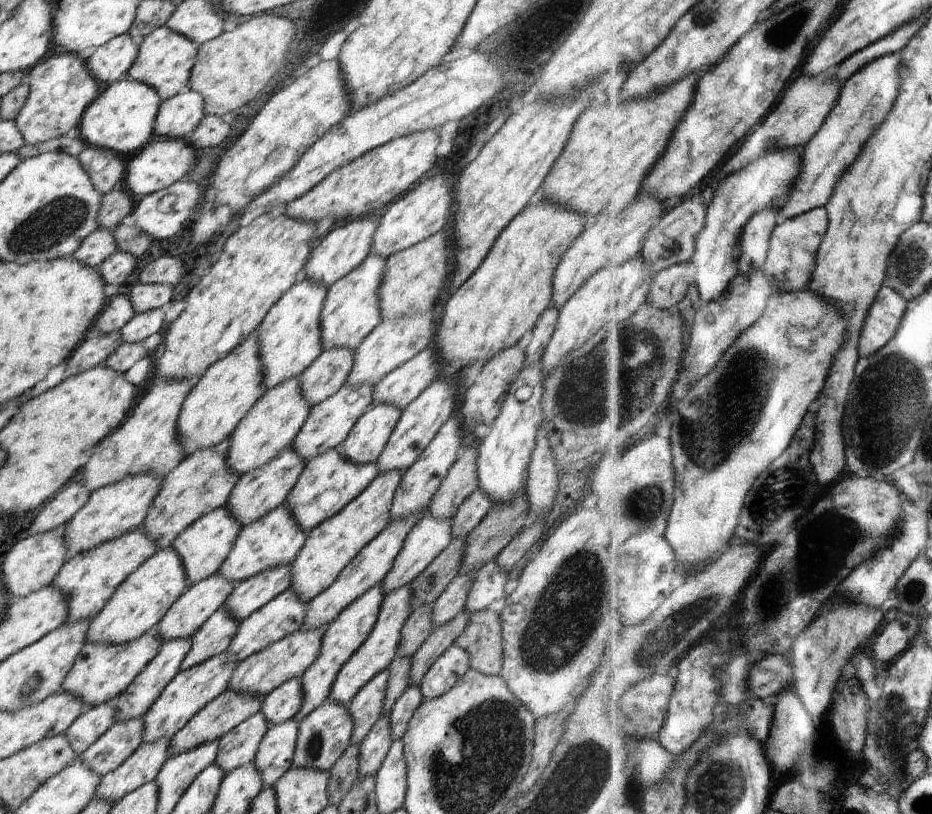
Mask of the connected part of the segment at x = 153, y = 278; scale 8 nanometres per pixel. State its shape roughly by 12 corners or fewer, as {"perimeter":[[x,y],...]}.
{"perimeter":[[179,257],[150,262],[138,283],[170,285],[184,273]]}

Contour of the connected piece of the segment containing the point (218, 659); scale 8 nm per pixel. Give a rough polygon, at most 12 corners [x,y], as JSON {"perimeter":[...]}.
{"perimeter":[[219,654],[179,672],[141,718],[143,742],[171,739],[227,690]]}

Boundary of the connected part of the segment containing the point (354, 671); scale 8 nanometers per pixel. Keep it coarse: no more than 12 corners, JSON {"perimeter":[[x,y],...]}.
{"perimeter":[[409,585],[384,596],[372,632],[327,700],[346,707],[389,668],[412,612]]}

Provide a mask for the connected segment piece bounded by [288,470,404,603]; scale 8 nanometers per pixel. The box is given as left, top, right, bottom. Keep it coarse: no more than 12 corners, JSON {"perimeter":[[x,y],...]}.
{"perimeter":[[404,473],[378,475],[291,562],[307,603],[389,524]]}

